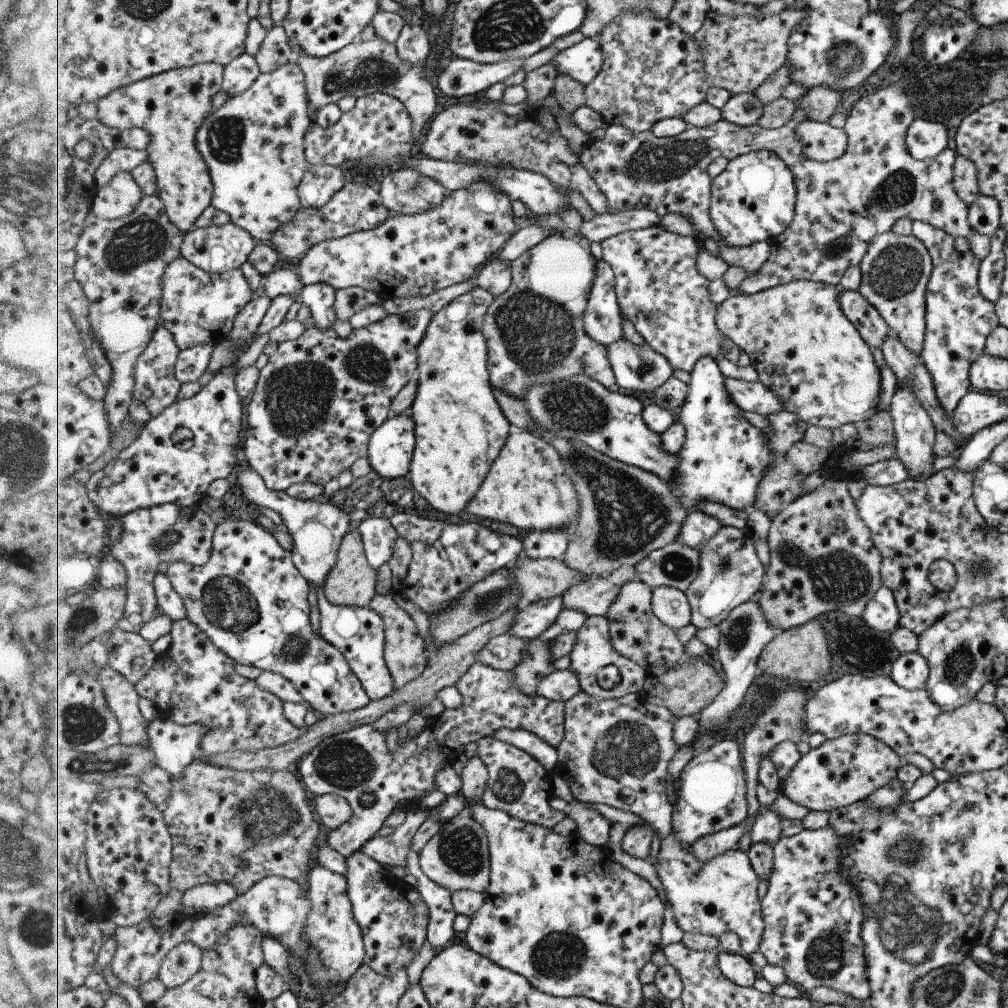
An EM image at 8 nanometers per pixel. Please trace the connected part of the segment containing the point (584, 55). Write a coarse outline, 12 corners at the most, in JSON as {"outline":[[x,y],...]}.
{"outline":[[589,37],[557,53],[559,74],[589,85],[602,72],[602,43]]}

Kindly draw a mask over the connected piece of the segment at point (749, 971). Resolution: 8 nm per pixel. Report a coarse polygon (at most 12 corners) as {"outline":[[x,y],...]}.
{"outline":[[719,949],[720,969],[729,980],[753,987],[760,970],[745,954]]}

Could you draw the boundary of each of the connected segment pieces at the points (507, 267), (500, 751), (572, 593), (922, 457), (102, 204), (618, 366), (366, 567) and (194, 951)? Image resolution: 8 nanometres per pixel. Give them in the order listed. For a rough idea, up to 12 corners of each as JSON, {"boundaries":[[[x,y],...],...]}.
{"boundaries":[[[494,257],[477,273],[496,297],[513,284],[511,259]],[[477,742],[490,777],[482,802],[555,828],[552,775],[527,751]],[[635,567],[593,576],[562,595],[564,608],[607,616]],[[908,385],[887,412],[894,454],[910,478],[934,472],[935,428]],[[132,173],[95,194],[92,212],[104,219],[130,215],[142,201]],[[611,343],[610,363],[627,392],[655,392],[675,374],[649,343]],[[361,532],[342,540],[338,564],[323,590],[329,602],[368,608],[377,569]],[[187,941],[162,962],[159,978],[169,989],[202,969],[202,948]]]}

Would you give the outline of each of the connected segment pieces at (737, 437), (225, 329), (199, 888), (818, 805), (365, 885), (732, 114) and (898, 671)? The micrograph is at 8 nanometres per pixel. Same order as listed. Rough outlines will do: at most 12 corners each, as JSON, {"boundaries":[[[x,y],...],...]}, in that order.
{"boundaries":[[[714,356],[677,413],[669,484],[689,512],[750,513],[777,454],[743,418]],[[167,265],[160,326],[181,350],[229,339],[254,290],[242,268]],[[231,882],[194,886],[181,905],[209,912],[239,896]],[[871,735],[825,739],[782,782],[759,780],[809,810],[865,800],[901,758]],[[363,851],[347,858],[365,963],[408,968],[428,940],[416,887]],[[753,93],[733,95],[721,108],[723,119],[757,125],[764,104]],[[918,652],[900,654],[889,678],[908,691],[923,689],[927,663]]]}

